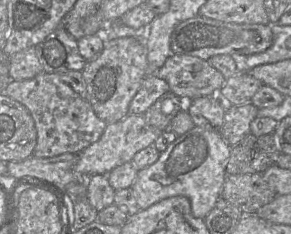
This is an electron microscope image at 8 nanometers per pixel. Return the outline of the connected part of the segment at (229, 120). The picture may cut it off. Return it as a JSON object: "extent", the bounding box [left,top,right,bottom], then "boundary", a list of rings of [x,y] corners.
{"extent":[220,103,258,147],"boundary":[[[252,103],[227,106],[220,133],[230,147],[251,133],[250,124],[257,117],[257,113],[258,108]]]}

